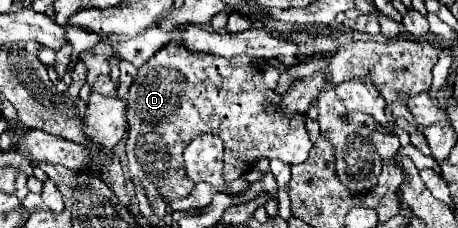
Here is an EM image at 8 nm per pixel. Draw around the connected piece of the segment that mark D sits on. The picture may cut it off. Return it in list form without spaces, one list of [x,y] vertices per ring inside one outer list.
[[[180,38],[168,42],[164,48],[160,48],[160,52],[156,52],[156,56],[152,56],[152,60],[148,60],[142,68],[138,68],[138,76],[130,86],[128,106],[126,106],[128,112],[126,152],[128,152],[128,168],[132,182],[144,184],[144,188],[148,190],[148,198],[160,196],[164,200],[172,200],[188,196],[194,184],[186,176],[182,152],[198,134],[204,132],[218,134],[224,142],[222,176],[228,182],[234,182],[236,178],[244,176],[260,156],[266,156],[270,160],[278,158],[290,166],[306,162],[308,152],[312,150],[312,142],[304,126],[304,116],[298,114],[292,120],[284,118],[282,114],[268,116],[262,106],[264,100],[280,102],[280,96],[264,84],[262,68],[258,68],[250,56],[224,60],[220,56],[206,52],[190,52]]]

